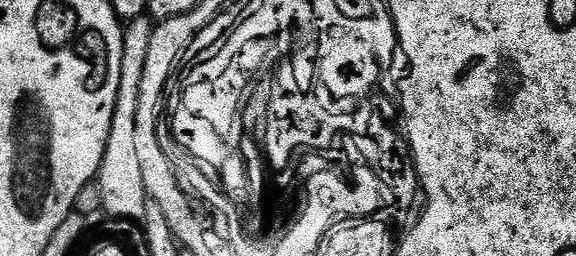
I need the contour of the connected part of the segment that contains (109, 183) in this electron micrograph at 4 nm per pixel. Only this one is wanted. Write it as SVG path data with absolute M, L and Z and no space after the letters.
M143 16L129 21L124 28L122 70L119 74L118 98L115 99L114 117L111 118L110 134L107 136L103 158L96 175L96 184L100 186L101 209L105 212L120 211L124 216L136 215L146 197L143 182L135 166L134 122L137 120L138 90L141 89L143 67L146 53L152 47L153 23Z

